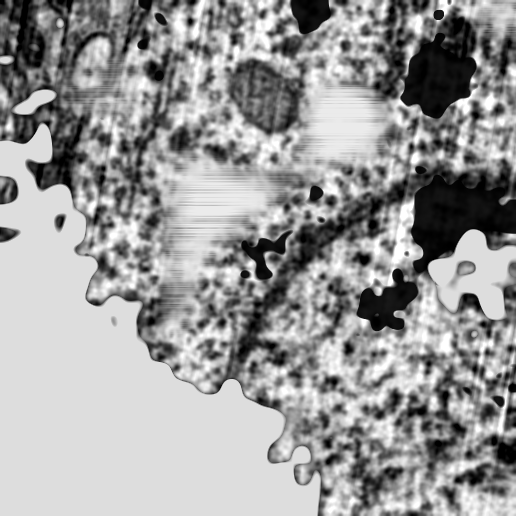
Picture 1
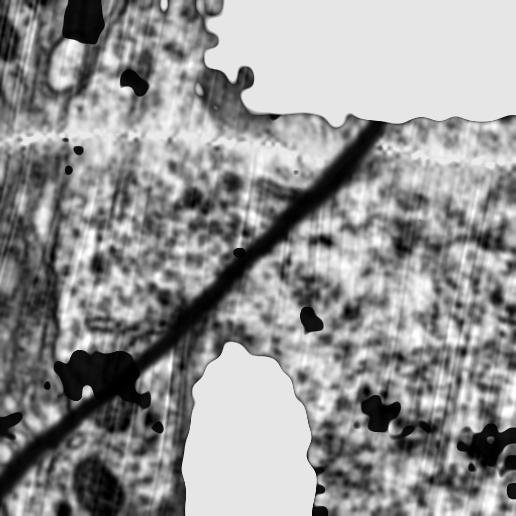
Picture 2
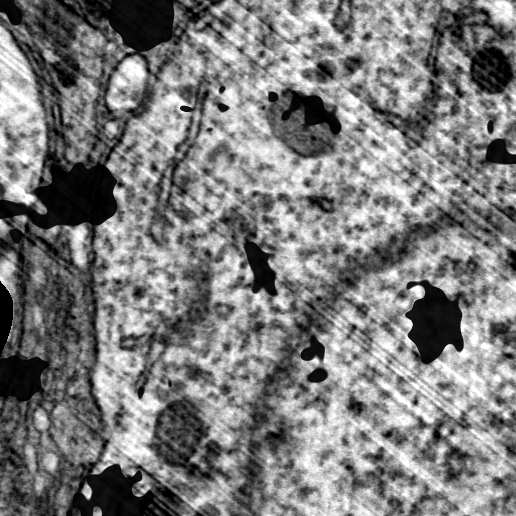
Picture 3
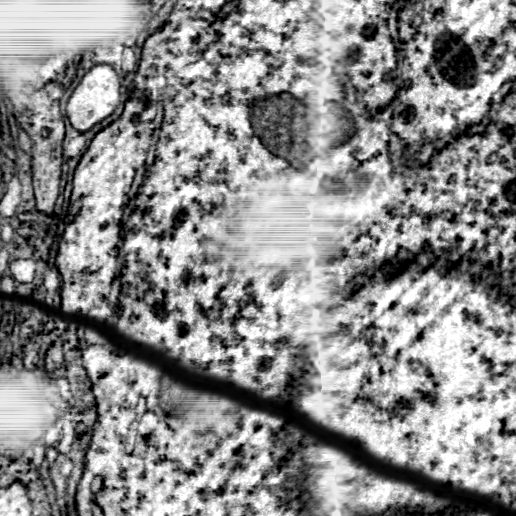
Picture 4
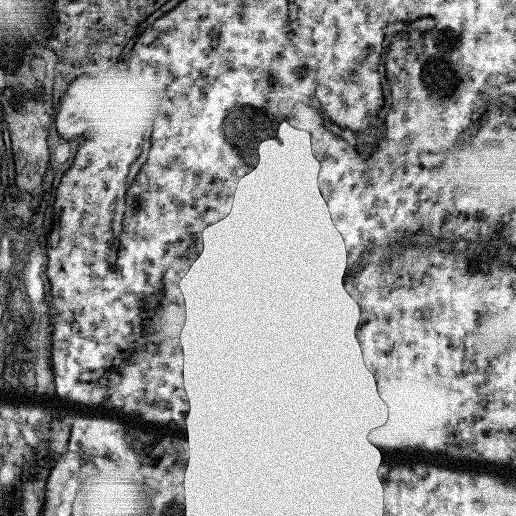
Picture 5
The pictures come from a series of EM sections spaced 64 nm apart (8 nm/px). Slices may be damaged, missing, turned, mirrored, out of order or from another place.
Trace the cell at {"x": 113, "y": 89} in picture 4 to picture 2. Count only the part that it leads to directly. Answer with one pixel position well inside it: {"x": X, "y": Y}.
{"x": 67, "y": 62}

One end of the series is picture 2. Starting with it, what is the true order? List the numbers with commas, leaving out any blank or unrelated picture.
2, 1, 3, 5, 4

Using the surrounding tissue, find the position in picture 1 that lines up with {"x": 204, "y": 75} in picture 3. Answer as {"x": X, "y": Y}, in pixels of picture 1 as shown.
{"x": 169, "y": 54}

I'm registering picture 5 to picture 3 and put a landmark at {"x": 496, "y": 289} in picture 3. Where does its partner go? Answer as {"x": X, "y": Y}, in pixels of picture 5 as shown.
{"x": 453, "y": 301}

